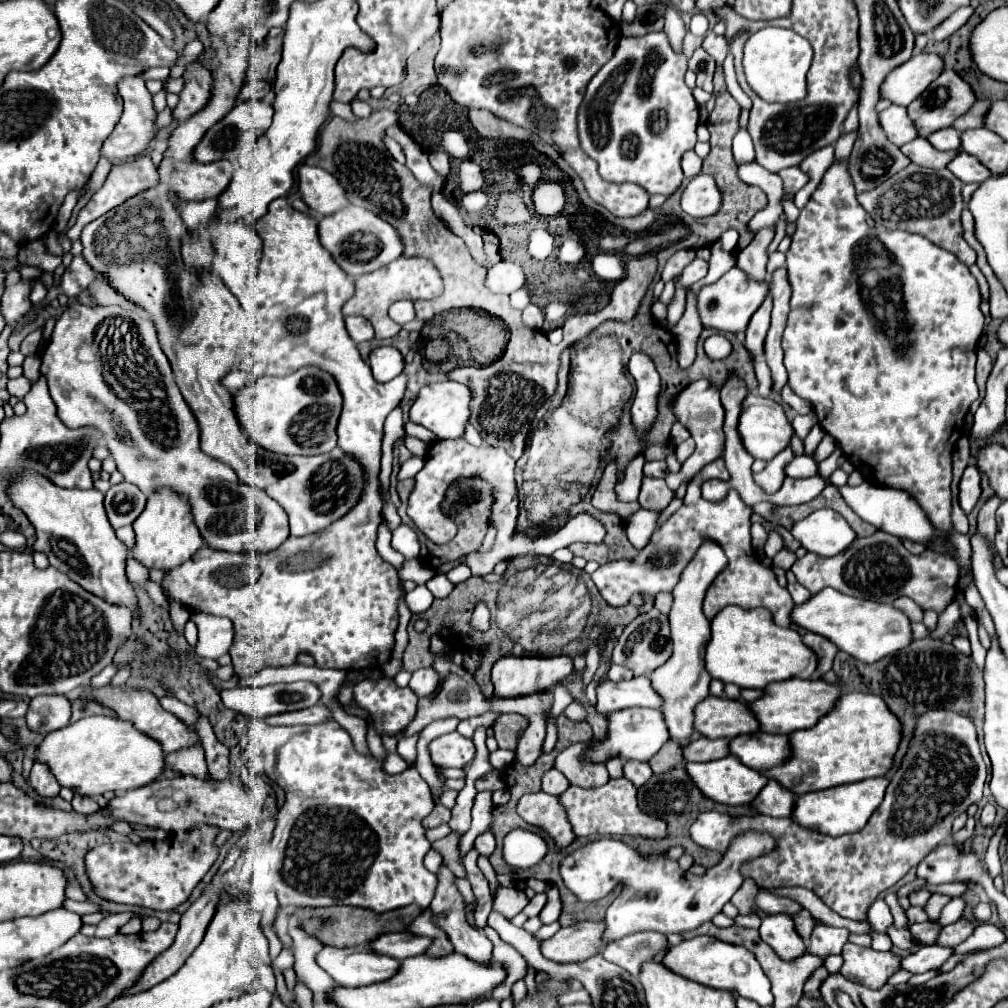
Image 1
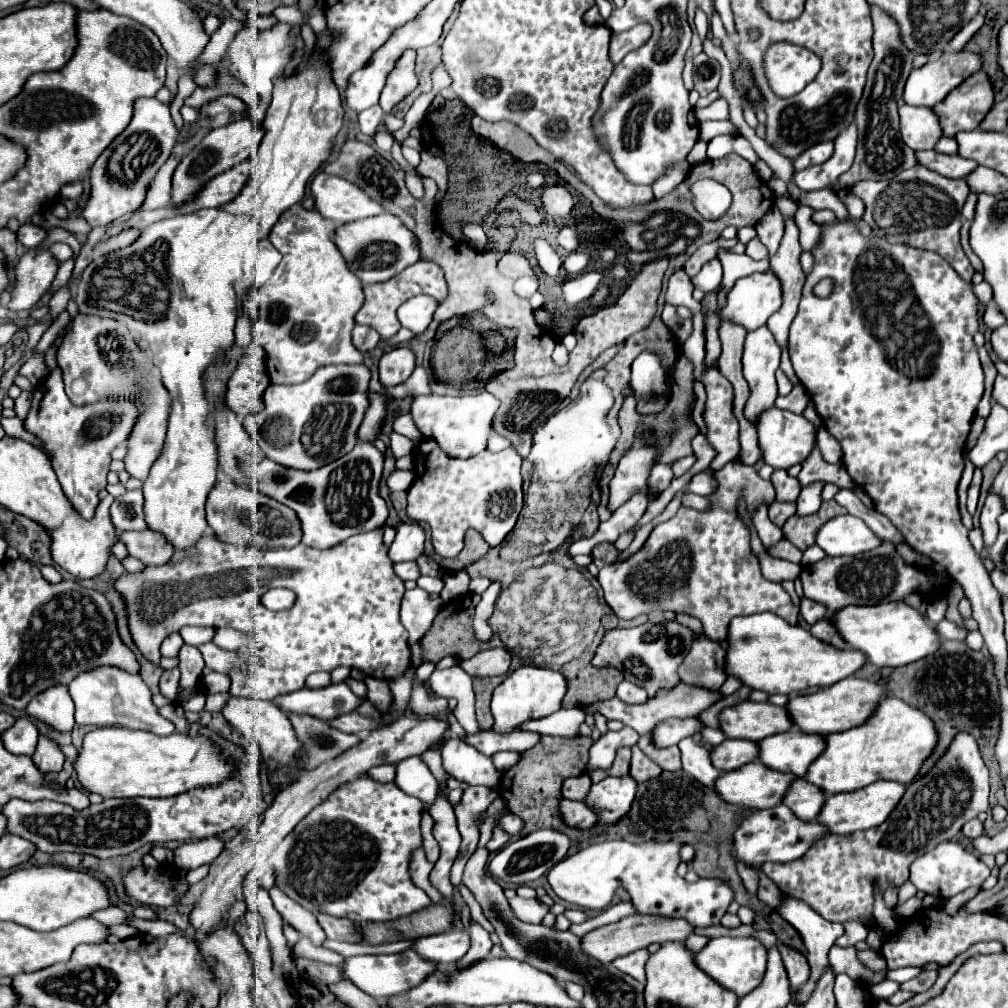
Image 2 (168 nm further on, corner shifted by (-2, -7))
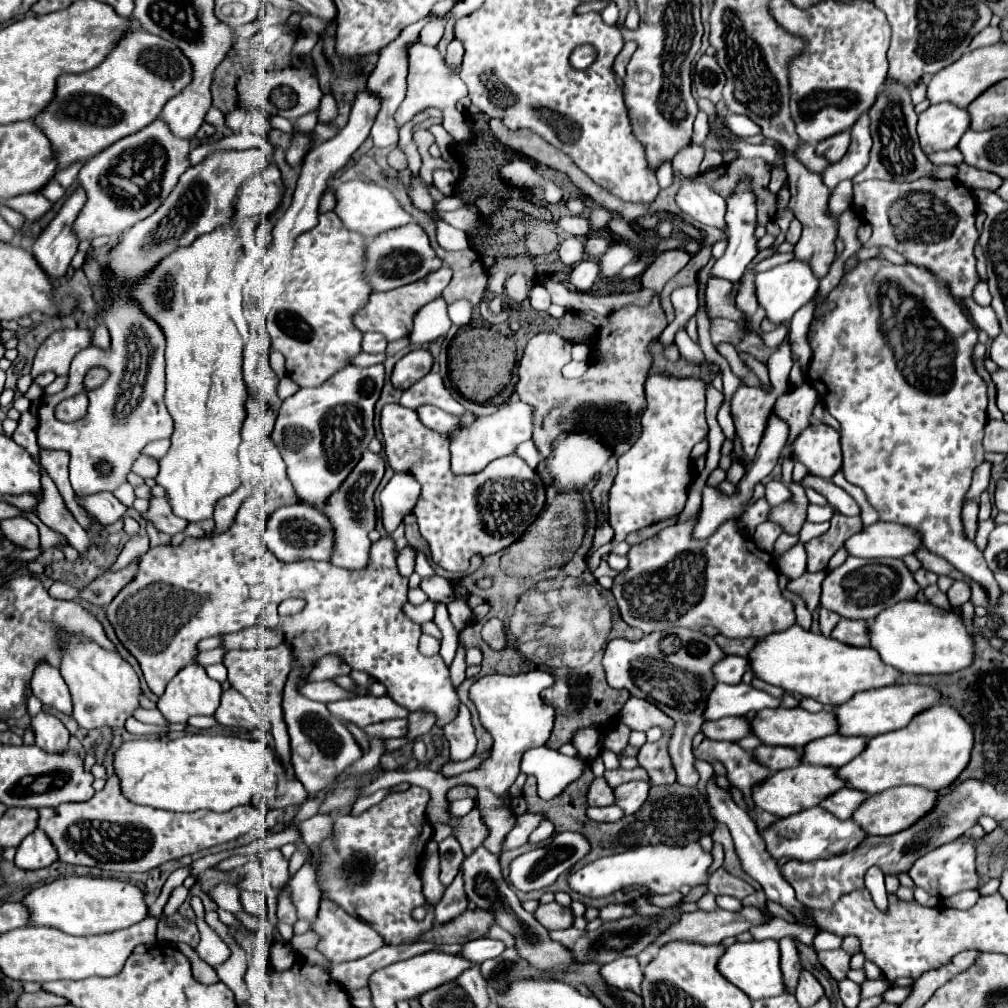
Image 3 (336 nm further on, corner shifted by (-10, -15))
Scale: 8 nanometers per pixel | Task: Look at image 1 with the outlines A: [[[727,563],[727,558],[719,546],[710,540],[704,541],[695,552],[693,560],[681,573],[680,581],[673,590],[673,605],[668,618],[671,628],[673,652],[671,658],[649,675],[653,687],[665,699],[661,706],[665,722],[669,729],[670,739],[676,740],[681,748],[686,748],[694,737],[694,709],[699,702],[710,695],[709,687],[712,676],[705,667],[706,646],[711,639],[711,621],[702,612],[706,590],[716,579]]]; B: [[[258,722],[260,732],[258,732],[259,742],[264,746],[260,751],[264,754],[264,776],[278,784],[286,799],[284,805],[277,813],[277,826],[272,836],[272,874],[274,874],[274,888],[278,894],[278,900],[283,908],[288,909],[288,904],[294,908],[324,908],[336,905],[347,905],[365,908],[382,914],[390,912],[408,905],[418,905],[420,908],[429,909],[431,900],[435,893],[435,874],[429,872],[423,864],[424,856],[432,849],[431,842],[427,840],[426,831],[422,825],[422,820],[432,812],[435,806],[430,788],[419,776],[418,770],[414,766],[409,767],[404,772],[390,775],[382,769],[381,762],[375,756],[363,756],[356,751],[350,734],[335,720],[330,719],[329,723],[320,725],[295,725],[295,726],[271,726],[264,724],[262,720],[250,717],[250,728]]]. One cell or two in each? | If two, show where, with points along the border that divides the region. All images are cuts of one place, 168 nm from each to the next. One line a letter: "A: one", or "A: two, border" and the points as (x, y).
A: one
B: one

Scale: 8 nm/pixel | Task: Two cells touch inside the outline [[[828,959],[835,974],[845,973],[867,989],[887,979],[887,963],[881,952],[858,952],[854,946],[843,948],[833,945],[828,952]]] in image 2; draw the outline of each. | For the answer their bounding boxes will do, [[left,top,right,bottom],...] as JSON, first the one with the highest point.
[[828,945,887,989],[858,950,887,971]]

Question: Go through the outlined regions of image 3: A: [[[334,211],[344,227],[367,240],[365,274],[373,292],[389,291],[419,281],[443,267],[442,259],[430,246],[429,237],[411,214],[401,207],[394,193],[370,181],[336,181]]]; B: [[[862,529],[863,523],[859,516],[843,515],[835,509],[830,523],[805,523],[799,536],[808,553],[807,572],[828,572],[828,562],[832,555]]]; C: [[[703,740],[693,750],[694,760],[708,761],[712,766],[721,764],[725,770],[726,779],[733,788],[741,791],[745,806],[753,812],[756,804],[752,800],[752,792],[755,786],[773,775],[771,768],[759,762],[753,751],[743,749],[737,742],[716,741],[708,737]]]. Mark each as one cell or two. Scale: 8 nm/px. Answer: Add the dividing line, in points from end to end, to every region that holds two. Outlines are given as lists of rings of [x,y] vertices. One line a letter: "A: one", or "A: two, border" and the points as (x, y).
A: two, border (412, 222), (386, 230), (368, 241)
B: two, border (830, 523), (830, 526), (823, 533), (804, 543)
C: one

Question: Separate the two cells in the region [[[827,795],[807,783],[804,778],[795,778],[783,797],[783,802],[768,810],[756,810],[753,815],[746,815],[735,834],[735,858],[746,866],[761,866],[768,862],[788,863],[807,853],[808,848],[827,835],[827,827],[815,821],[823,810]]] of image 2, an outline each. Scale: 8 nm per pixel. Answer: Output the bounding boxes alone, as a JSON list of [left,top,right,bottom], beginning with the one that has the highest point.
[[783,778,827,820],[734,803,829,867]]

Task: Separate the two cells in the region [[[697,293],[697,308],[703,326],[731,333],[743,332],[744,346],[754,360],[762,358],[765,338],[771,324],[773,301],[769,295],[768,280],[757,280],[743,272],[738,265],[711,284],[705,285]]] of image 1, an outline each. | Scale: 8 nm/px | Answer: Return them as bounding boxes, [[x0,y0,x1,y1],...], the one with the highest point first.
[[697,265,770,333],[744,295,773,360]]

